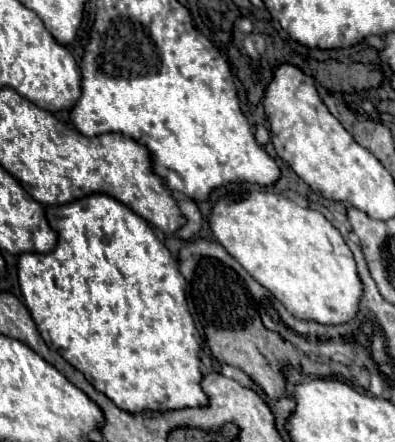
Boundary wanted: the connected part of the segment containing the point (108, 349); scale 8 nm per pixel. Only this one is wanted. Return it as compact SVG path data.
M89 194L83 200L69 202L67 206L47 206L47 220L51 228L57 232L57 246L49 254L21 254L17 260L17 276L19 276L19 288L23 292L23 301L28 312L33 318L41 338L45 344L59 352L73 368L83 372L83 376L109 400L113 400L121 410L127 412L143 412L143 410L179 410L187 406L205 406L207 396L201 390L201 370L199 370L199 348L201 348L201 336L195 330L193 318L189 314L187 302L185 302L185 278L181 276L175 258L165 248L165 244L155 236L155 232L149 228L149 224L137 216L131 208L121 204L119 200L107 196L107 194Z

